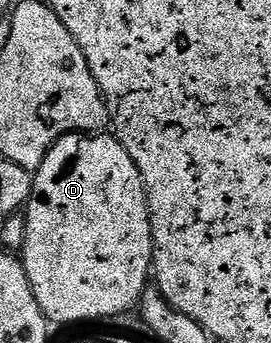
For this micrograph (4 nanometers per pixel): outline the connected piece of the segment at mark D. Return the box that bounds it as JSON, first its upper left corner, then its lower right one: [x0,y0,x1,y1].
[22,132,154,323]

